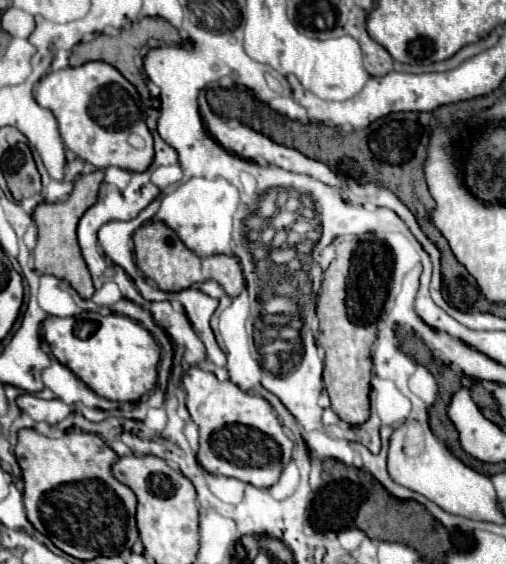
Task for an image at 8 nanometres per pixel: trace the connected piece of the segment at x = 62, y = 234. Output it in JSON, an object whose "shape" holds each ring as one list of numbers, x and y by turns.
{"shape":[[95,171,89,175,81,175,81,179,75,181,73,193,65,203,41,203,35,207,35,223,37,223,37,247,33,249,35,269,45,275,55,275,63,281,67,281,81,299,91,299,95,289,89,275,89,269,81,257,79,245,77,245,77,223,83,217,83,213,97,203,99,197,99,185,103,181,103,171]]}

